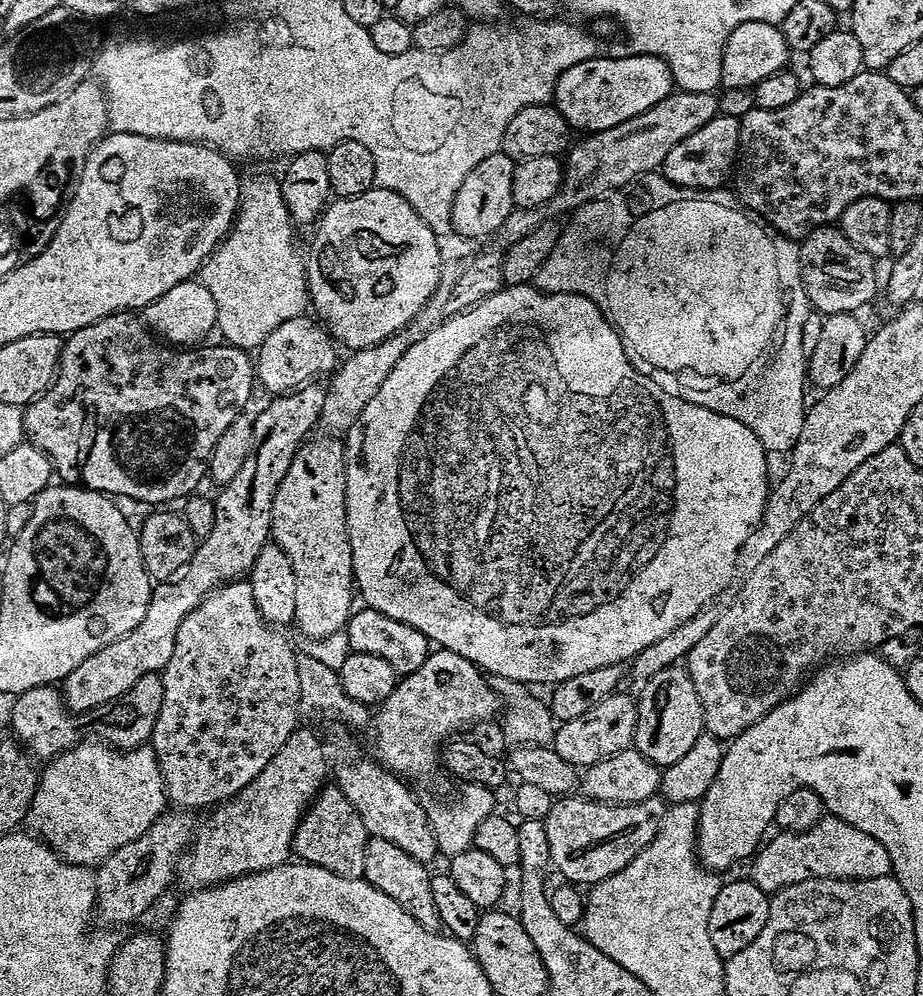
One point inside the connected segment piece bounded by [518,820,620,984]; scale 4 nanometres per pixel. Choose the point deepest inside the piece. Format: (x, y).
(553, 938)

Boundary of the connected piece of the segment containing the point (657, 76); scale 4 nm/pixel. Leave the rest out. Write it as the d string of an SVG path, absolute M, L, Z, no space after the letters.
M664 70L654 73L652 80L626 79L630 78L605 78L603 75L595 75L571 84L565 84L561 80L556 87L554 100L569 129L576 131L577 128L581 134L615 133L620 130L616 128L623 124L646 115L648 111L651 113L659 109L674 92L673 79Z

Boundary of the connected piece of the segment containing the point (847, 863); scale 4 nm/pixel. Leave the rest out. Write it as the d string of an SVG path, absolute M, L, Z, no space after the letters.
M831 814L825 815L810 829L798 833L781 832L772 838L776 843L776 864L800 868L801 882L811 876L829 880L882 880L893 875L889 851L880 842Z

